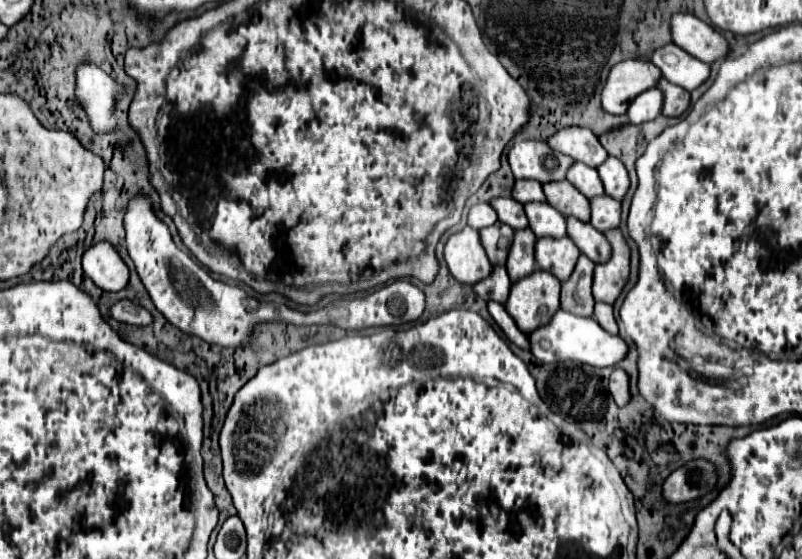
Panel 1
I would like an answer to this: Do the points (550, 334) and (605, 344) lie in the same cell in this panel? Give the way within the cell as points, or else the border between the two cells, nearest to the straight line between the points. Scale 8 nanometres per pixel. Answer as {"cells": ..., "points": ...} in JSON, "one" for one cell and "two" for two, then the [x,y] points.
{"cells":"one","points":[[560,343]]}

